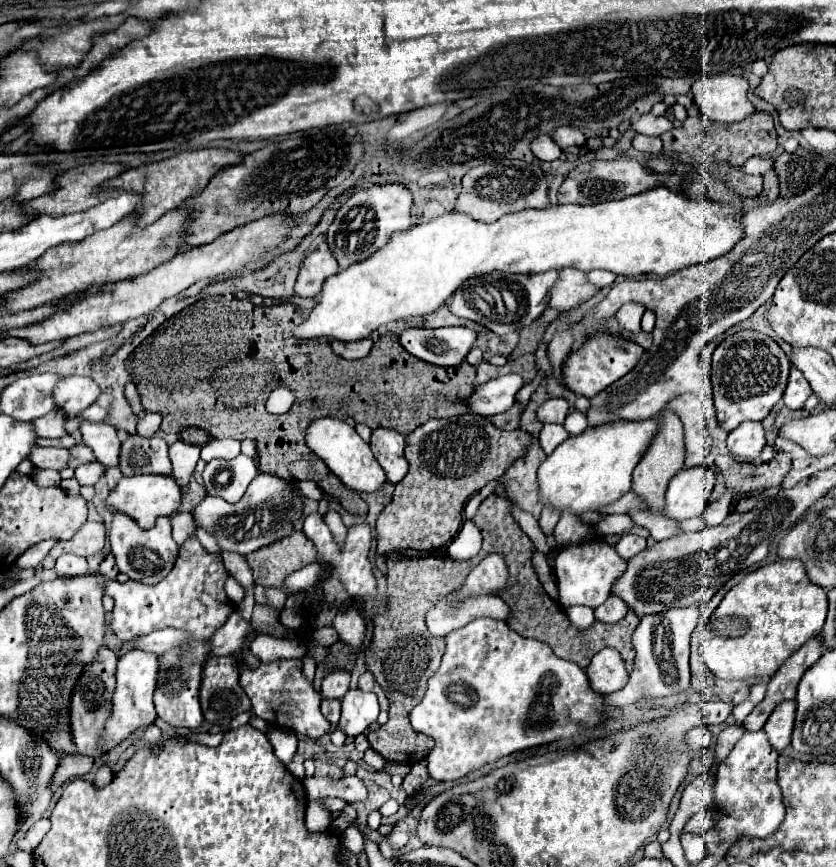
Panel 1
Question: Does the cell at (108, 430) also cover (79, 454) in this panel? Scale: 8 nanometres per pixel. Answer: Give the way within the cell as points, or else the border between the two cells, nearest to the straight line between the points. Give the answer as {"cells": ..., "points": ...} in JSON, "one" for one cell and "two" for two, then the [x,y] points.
{"cells":"two","points":[[79,440],[81,442],[84,442],[86,445],[88,445],[90,449],[92,449],[94,455],[96,456],[97,462]]}

